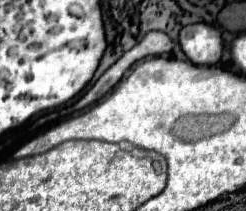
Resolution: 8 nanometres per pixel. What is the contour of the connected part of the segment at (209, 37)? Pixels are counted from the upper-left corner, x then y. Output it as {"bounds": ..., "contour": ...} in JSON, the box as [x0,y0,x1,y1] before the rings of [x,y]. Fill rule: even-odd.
{"bounds":[179,24,223,64],"contour":[[[209,24],[185,26],[179,44],[193,64],[217,64],[223,56],[223,34]]]}

